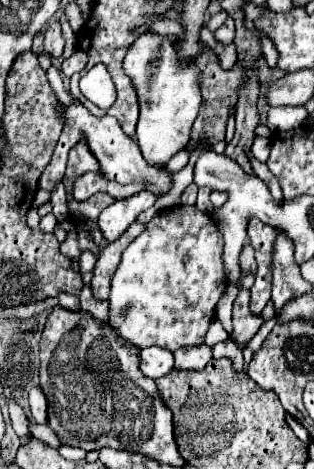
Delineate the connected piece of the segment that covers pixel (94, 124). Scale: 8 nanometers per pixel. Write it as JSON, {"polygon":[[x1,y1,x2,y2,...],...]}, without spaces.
{"polygon":[[73,101,71,105,63,107,63,115,65,115,65,127,63,127,63,133,59,137,59,143,55,147,55,153,53,153,53,159,51,163,47,165,47,169,43,171,41,179,39,179,39,187,52,191,57,181,62,181,63,173,65,173,65,165,67,165,67,153,73,145,77,145,81,139,87,141,91,153,95,155,95,159,99,161,99,167,101,167,101,173,107,177,107,179,113,179,117,183,131,183,131,181,143,181,143,183,153,183,157,185,161,191,169,191,171,189,171,173,165,171,165,169,155,169,155,167,149,167,139,151,139,145,135,143,135,139,127,137,123,133,123,129,119,127,119,121,115,117,95,117,87,111,87,107,83,107,79,101]]}

